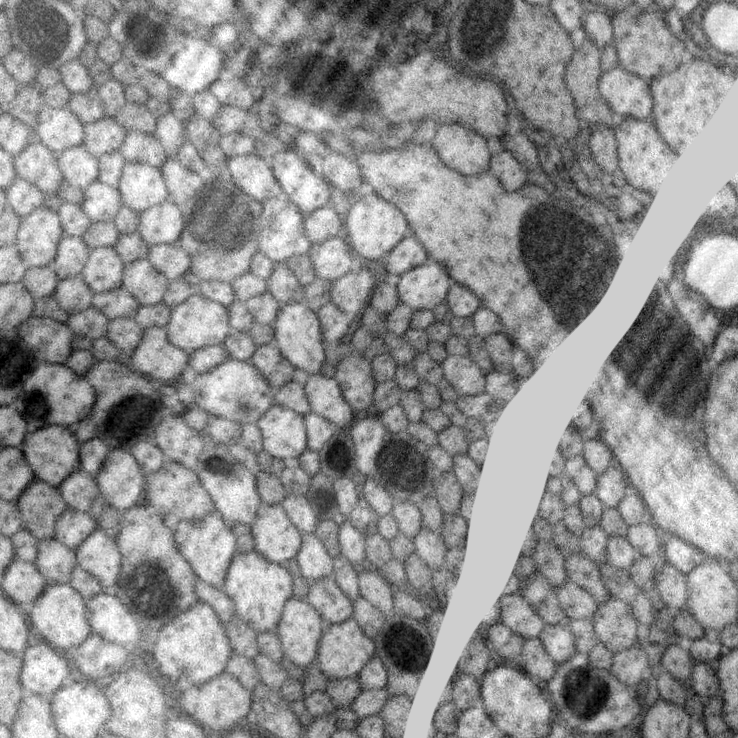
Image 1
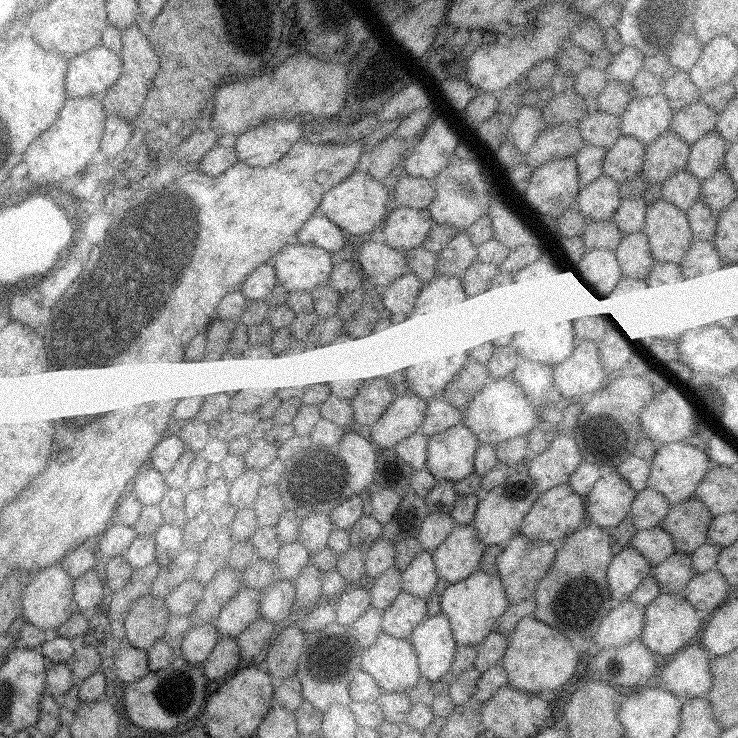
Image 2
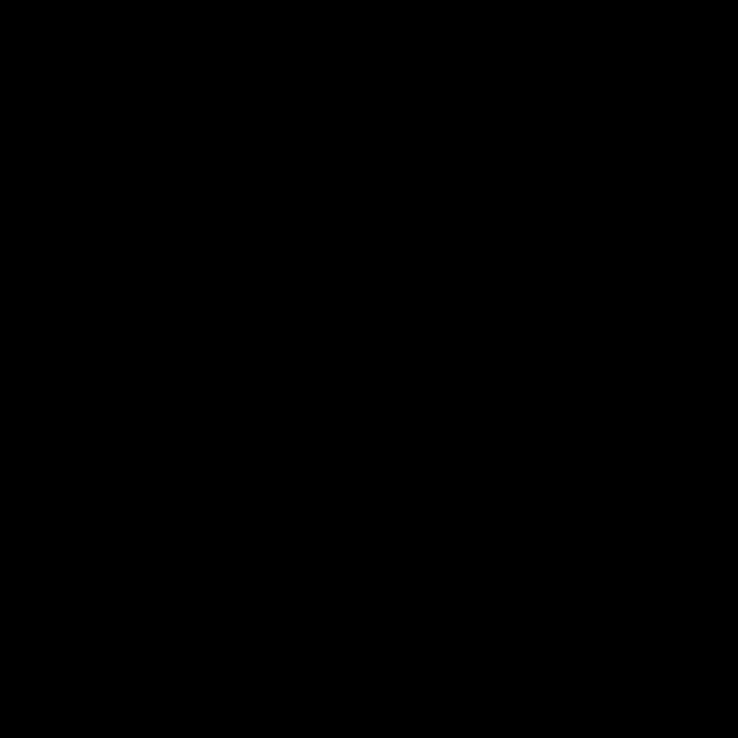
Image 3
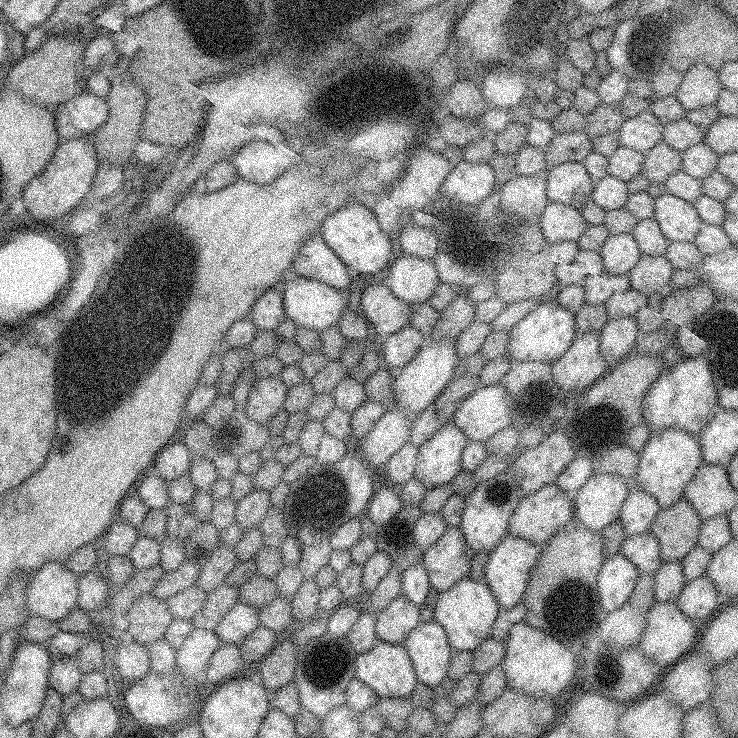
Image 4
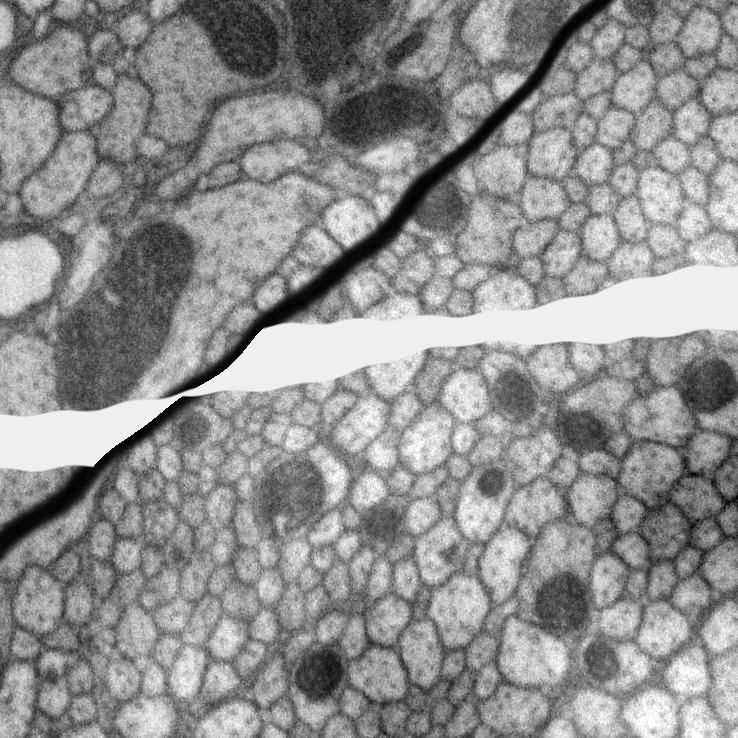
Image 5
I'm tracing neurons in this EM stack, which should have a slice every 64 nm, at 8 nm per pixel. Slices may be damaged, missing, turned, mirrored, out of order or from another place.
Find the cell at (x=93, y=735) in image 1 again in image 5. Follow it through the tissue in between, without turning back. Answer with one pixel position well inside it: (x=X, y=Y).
(x=651, y=714)

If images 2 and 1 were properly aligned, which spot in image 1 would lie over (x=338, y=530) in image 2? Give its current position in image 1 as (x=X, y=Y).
(x=387, y=519)

